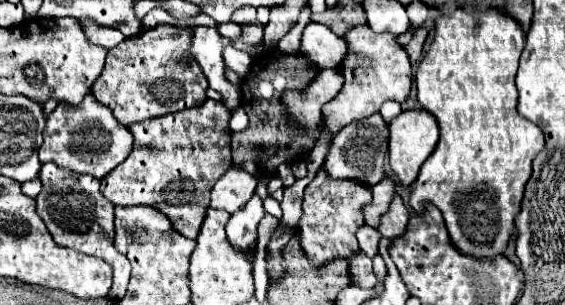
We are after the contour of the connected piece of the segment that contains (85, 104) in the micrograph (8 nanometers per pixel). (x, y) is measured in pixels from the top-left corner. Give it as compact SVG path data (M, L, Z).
M87 94L77 106L59 102L57 108L47 116L39 160L55 162L57 166L69 168L79 174L103 178L115 166L119 166L129 156L131 150L133 134L129 132L129 128L121 126L109 108L103 106L92 94Z

